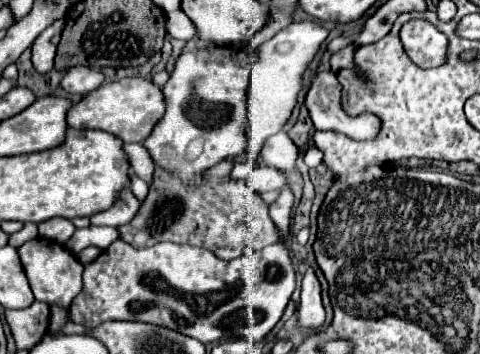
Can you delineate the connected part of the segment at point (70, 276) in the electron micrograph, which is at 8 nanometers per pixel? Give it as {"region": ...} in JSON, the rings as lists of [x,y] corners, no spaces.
{"region":[[[38,236],[38,238],[24,242],[16,252],[20,256],[20,262],[24,266],[24,272],[28,276],[28,282],[36,300],[46,302],[46,304],[68,306],[68,302],[74,300],[74,296],[80,292],[84,266],[76,260],[74,254],[68,254],[68,250],[62,244]]]}

